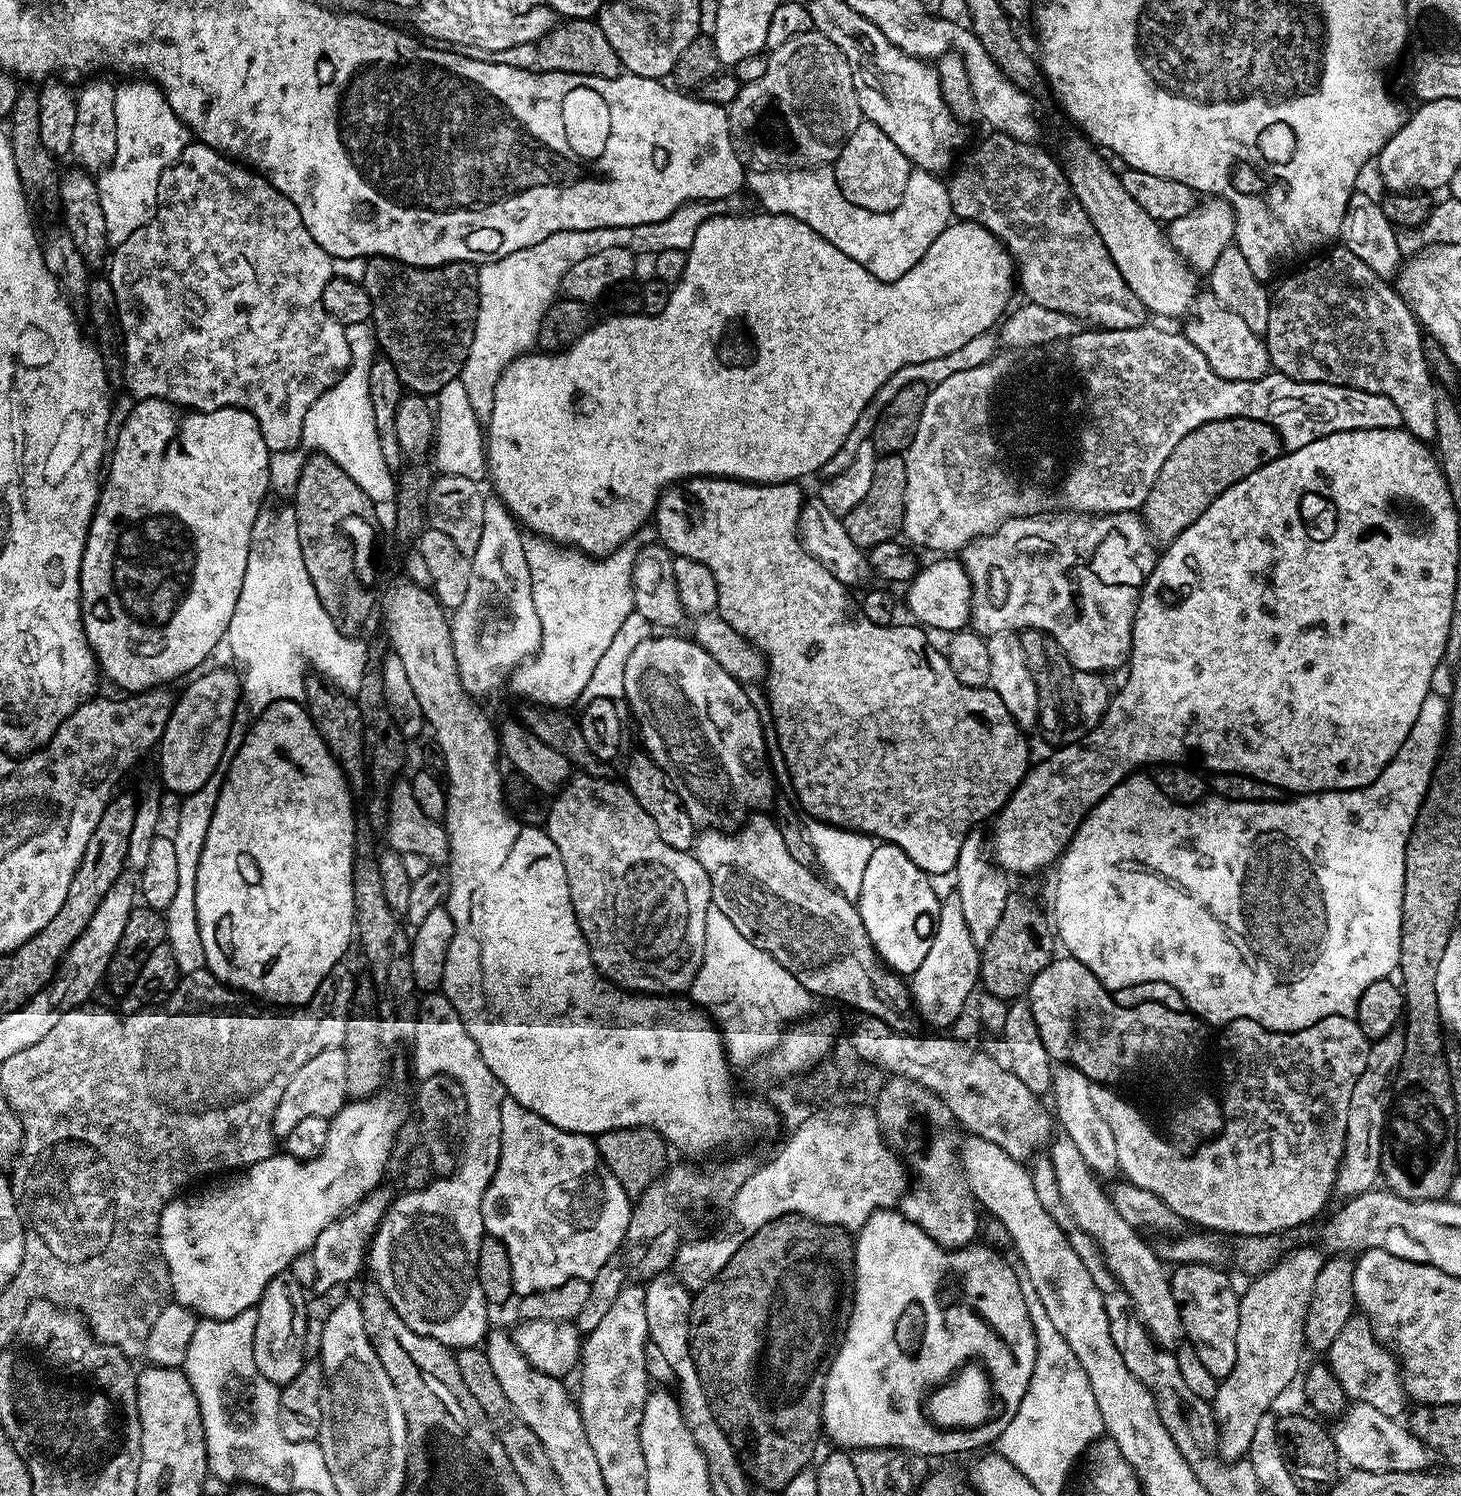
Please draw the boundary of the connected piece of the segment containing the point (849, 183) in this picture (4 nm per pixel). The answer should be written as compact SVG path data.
M861 122L853 130L834 162L836 181L844 197L854 202L854 206L862 206L871 212L893 212L900 205L913 167L906 154L902 154L878 126L867 122Z

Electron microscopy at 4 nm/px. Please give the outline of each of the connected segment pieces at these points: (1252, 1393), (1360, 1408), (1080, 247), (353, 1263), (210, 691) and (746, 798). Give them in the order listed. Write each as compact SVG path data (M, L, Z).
M1300 1248L1297 1252L1289 1251L1280 1257L1271 1268L1259 1273L1256 1280L1240 1296L1238 1310L1238 1358L1234 1362L1234 1370L1219 1381L1216 1399L1211 1401L1219 1427L1218 1452L1225 1461L1247 1457L1250 1438L1254 1438L1254 1426L1258 1426L1258 1418L1269 1415L1272 1403L1287 1390L1300 1368L1300 1355L1306 1352L1304 1342L1304 1319L1310 1306L1310 1298L1314 1290L1314 1282L1318 1282L1318 1270L1322 1270L1325 1257L1319 1256L1312 1248Z
M1353 1403L1343 1416L1331 1425L1332 1441L1336 1447L1337 1457L1348 1463L1349 1469L1357 1472L1422 1472L1434 1460L1433 1453L1422 1441L1412 1433L1411 1427L1400 1425L1399 1419L1382 1414L1382 1410L1374 1410L1374 1406Z
M993 131L988 135L965 160L953 180L949 181L948 193L953 217L957 221L969 220L972 224L990 230L994 238L1004 243L1005 250L1012 256L1019 291L1021 288L1031 303L1046 306L1046 310L1070 314L1075 320L1100 330L1145 327L1144 304L1118 272L1118 266L1110 258L1082 202L1078 202L1061 163L1036 147L1038 145L1035 143L1014 139L1004 132Z
M383 1187L378 1193L372 1193L362 1199L339 1219L328 1224L327 1228L315 1239L311 1255L314 1258L315 1282L313 1289L316 1294L322 1294L334 1286L351 1283L360 1272L363 1264L365 1267L368 1258L368 1249L371 1238L376 1229L380 1227L383 1215L387 1212L394 1198L394 1192Z
M228 668L203 672L195 677L197 680L181 696L175 697L172 713L158 741L159 783L167 791L169 788L170 791L177 792L177 797L180 798L194 794L194 790L202 790L210 774L221 767L225 759L224 747L232 732L232 719L236 716L236 703L239 705L242 700L241 677L236 672L234 674Z
M656 634L651 639L639 643L630 658L626 659L625 692L623 699L632 707L636 720L640 723L640 734L644 738L647 755L664 771L676 793L682 798L690 818L700 830L736 830L747 821L750 814L764 810L772 800L772 768L768 765L768 744L764 741L764 728L760 725L760 716L748 697L749 689L733 678L714 657L691 638L676 636L680 634Z

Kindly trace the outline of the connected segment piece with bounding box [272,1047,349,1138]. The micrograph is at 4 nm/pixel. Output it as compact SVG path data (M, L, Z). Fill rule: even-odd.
M343 1047L327 1048L322 1054L314 1054L294 1078L290 1078L290 1086L286 1086L286 1094L276 1107L276 1114L272 1119L272 1131L277 1137L287 1138L294 1126L302 1122L302 1118L314 1118L315 1116L336 1115L344 1107L349 1099L346 1090L346 1054Z

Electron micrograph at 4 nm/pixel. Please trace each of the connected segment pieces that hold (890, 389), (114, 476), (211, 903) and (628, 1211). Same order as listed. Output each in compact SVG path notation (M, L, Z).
M987 331L978 338L970 338L970 342L966 342L966 346L962 346L962 350L954 350L954 354L946 354L942 358L934 358L930 362L907 364L902 366L902 370L890 374L890 378L886 378L886 382L882 382L882 386L878 386L878 394L874 394L874 398L870 398L870 402L866 402L866 410L862 410L862 414L858 414L858 422L854 422L850 434L846 434L846 442L842 442L840 449L834 453L834 458L830 458L830 462L824 464L823 475L829 477L842 474L842 470L846 470L846 466L850 466L850 462L854 462L854 454L858 450L858 446L862 446L862 442L872 439L876 419L882 414L887 403L893 401L894 394L898 394L904 386L909 386L911 383L938 385L958 370L970 370L974 366L987 364L997 355L996 348L998 349L997 337L991 331Z
M136 400L133 405L120 428L120 433L116 436L116 449L113 452L111 449L110 459L106 464L106 475L102 480L100 498L96 501L96 513L88 527L80 567L80 617L88 647L96 656L103 679L105 676L110 683L117 684L124 694L146 692L168 682L164 680L176 680L187 672L195 673L201 667L199 664L219 644L221 647L246 575L246 562L251 548L251 527L254 526L260 510L265 507L264 495L269 495L270 492L270 453L258 422L246 410L219 408L209 412L194 412L168 400Z
M280 700L257 715L254 722L256 725L241 742L236 757L227 761L229 764L228 768L226 764L224 772L224 785L214 806L214 818L210 818L210 830L206 830L206 846L202 846L202 858L198 862L196 879L198 930L202 934L202 950L207 971L220 983L261 1001L273 1000L276 1003L273 1005L276 1006L304 1006L316 995L318 986L324 977L330 974L333 966L345 959L344 951L348 948L348 942L354 938L356 910L352 907L352 862L358 835L356 812L352 809L354 792L348 779L344 777L339 762L332 757L326 742L318 734L303 703Z
M510 1095L502 1102L502 1150L498 1170L482 1198L487 1235L501 1240L510 1254L512 1291L517 1297L562 1286L562 1282L591 1282L624 1244L633 1210L630 1193L600 1157L596 1141L583 1132L567 1132L526 1110Z

